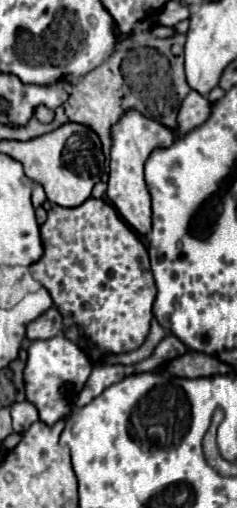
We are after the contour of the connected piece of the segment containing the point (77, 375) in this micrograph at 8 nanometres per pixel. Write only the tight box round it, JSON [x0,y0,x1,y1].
[24,336,92,426]

